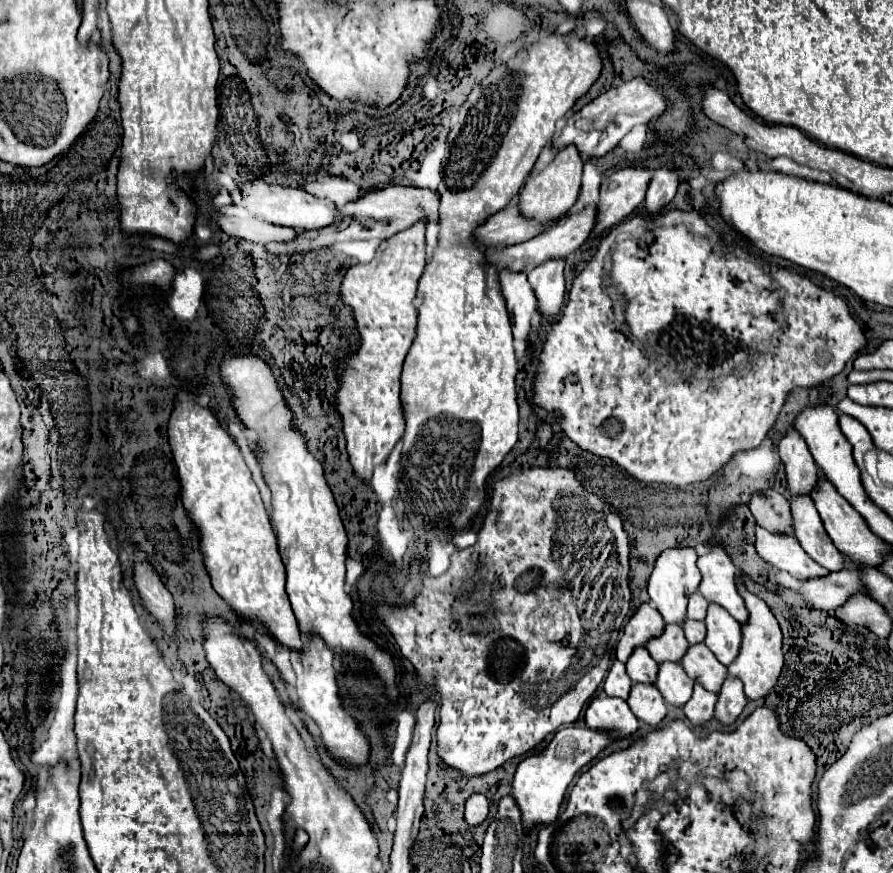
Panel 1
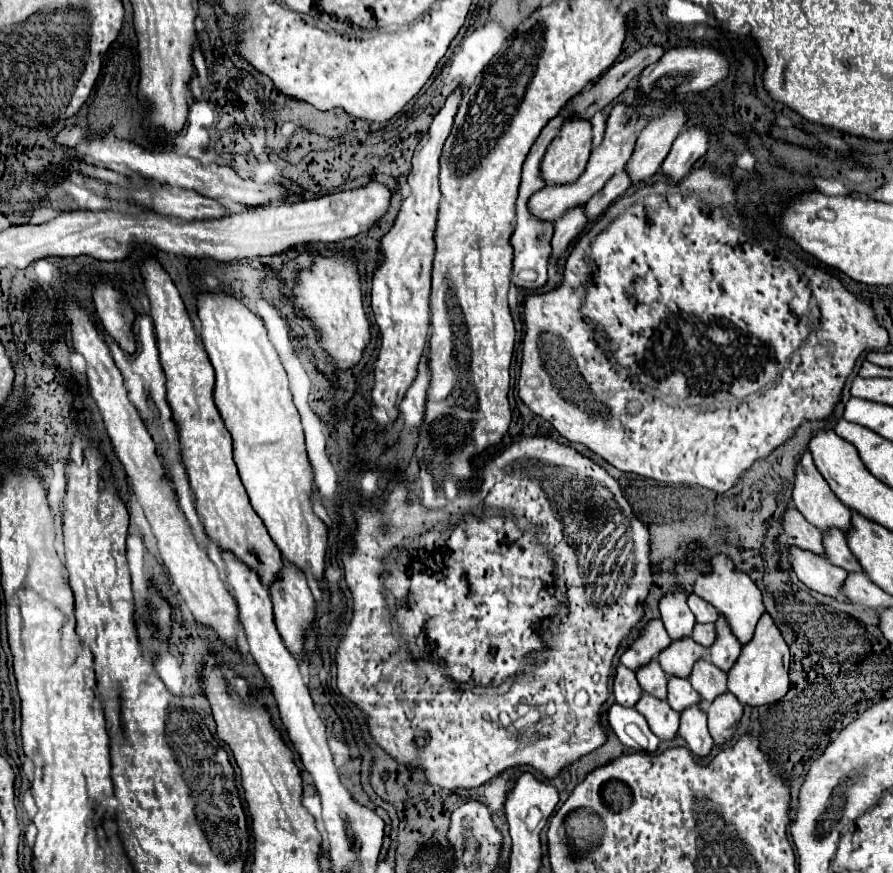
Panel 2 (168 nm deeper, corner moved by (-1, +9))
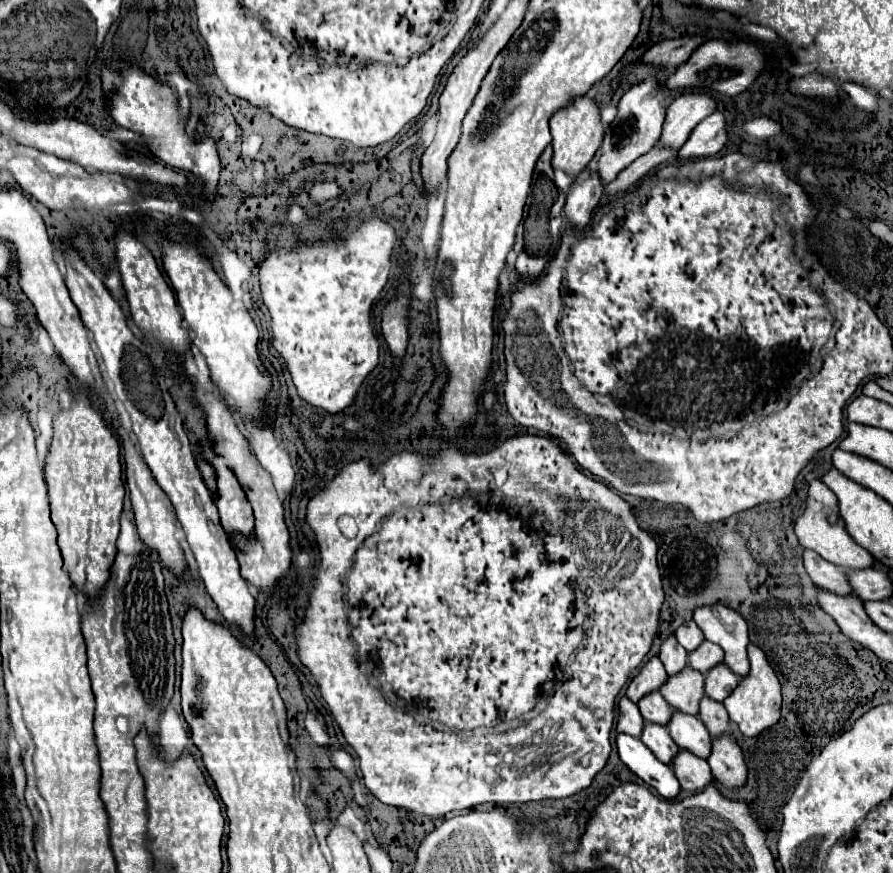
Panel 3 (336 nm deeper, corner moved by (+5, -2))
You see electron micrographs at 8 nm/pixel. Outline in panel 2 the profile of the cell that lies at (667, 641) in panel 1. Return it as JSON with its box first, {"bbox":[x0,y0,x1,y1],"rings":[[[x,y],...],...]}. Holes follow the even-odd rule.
{"bbox":[657,638,709,678],"rings":[[[685,638],[685,640],[671,642],[671,646],[663,650],[657,660],[667,676],[689,678],[695,660],[703,660],[707,658],[707,654],[709,654],[707,648],[695,644],[691,638]]]}

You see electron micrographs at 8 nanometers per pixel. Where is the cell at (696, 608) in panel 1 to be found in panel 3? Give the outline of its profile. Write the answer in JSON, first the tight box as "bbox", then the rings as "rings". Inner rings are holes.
{"bbox":[675,619,705,651],"rings":[[[693,619],[685,621],[685,623],[675,631],[675,635],[677,635],[677,641],[681,641],[681,645],[683,645],[687,651],[697,649],[697,647],[705,641],[703,631],[697,627],[697,623],[695,623]]]}

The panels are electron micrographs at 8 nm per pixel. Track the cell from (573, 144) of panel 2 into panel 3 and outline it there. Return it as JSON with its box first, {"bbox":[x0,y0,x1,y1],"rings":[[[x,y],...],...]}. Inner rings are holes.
{"bbox":[551,97,603,175],"rings":[[[581,97],[577,101],[573,101],[569,107],[557,111],[551,117],[551,137],[553,137],[553,159],[551,165],[557,171],[563,171],[567,175],[579,175],[587,163],[595,157],[597,149],[601,147],[601,139],[603,139],[603,127],[599,121],[599,107],[595,105],[595,101],[589,101],[587,97]]]}

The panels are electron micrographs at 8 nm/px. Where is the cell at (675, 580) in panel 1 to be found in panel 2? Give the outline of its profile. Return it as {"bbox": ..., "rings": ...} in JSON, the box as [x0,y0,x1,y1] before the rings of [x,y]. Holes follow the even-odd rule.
{"bbox":[659,590,695,640],"rings":[[[683,590],[663,596],[659,610],[661,610],[661,622],[669,632],[671,640],[683,640],[691,636],[691,630],[695,626],[695,616],[691,616],[691,610],[687,606],[687,596]]]}

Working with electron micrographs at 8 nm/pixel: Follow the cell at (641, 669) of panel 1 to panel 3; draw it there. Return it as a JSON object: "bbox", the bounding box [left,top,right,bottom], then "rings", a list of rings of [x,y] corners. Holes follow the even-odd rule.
{"bbox":[639,691,673,725],"rings":[[[653,691],[649,695],[645,695],[643,699],[639,699],[639,711],[643,715],[645,721],[651,723],[659,723],[659,725],[667,725],[669,715],[673,713],[673,709],[669,707],[669,703],[665,703],[665,699],[661,697],[661,693]]]}

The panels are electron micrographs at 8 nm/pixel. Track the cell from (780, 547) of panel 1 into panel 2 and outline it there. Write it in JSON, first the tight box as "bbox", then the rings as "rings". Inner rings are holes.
{"bbox":[791,548,847,600],"rings":[[[791,548],[791,568],[797,574],[797,578],[811,590],[837,598],[837,600],[847,600],[841,592],[843,582],[847,578],[847,572],[843,568],[833,566],[821,556],[815,556],[813,552],[805,552],[801,548]]]}

